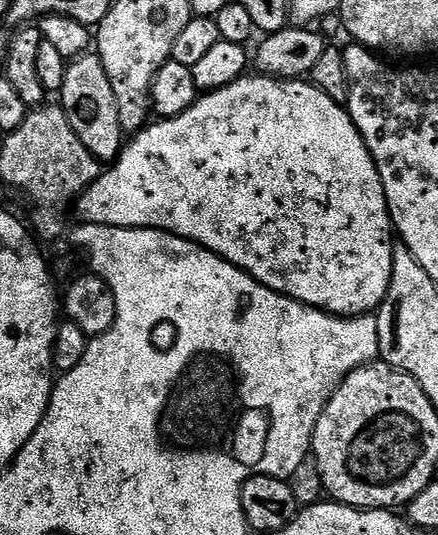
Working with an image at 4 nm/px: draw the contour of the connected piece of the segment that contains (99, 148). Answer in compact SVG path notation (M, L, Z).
M97 52L83 53L67 64L60 104L68 115L68 123L72 123L72 129L76 131L84 147L92 151L94 158L100 163L117 161L124 144L120 107L116 107L116 94L112 92L108 71L104 71L104 63Z

